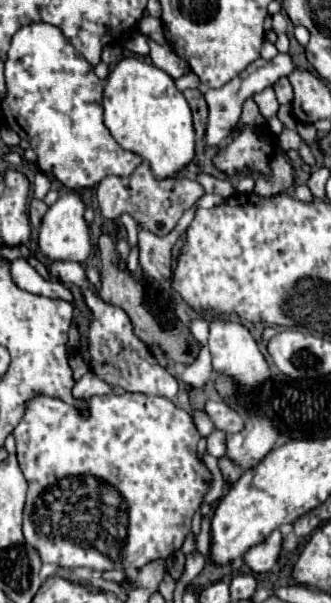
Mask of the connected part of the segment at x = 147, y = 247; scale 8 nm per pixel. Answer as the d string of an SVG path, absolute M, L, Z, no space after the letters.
M205 194L193 207L184 212L176 227L172 230L172 233L168 233L166 237L158 237L158 235L152 235L150 231L144 231L144 229L138 229L138 247L140 247L140 269L154 277L166 291L172 293L172 287L170 287L170 277L172 277L172 247L178 240L182 233L185 233L193 219L191 216L195 214L195 211L202 208L212 208L216 205L220 205L224 199L215 194Z

